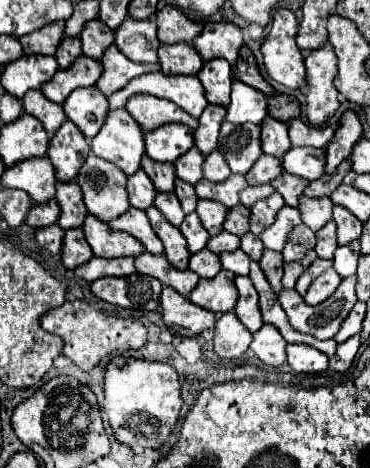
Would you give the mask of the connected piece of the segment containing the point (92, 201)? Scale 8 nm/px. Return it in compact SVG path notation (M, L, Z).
M90 153L76 181L82 187L88 213L100 221L108 223L130 209L126 195L126 175L116 165Z

